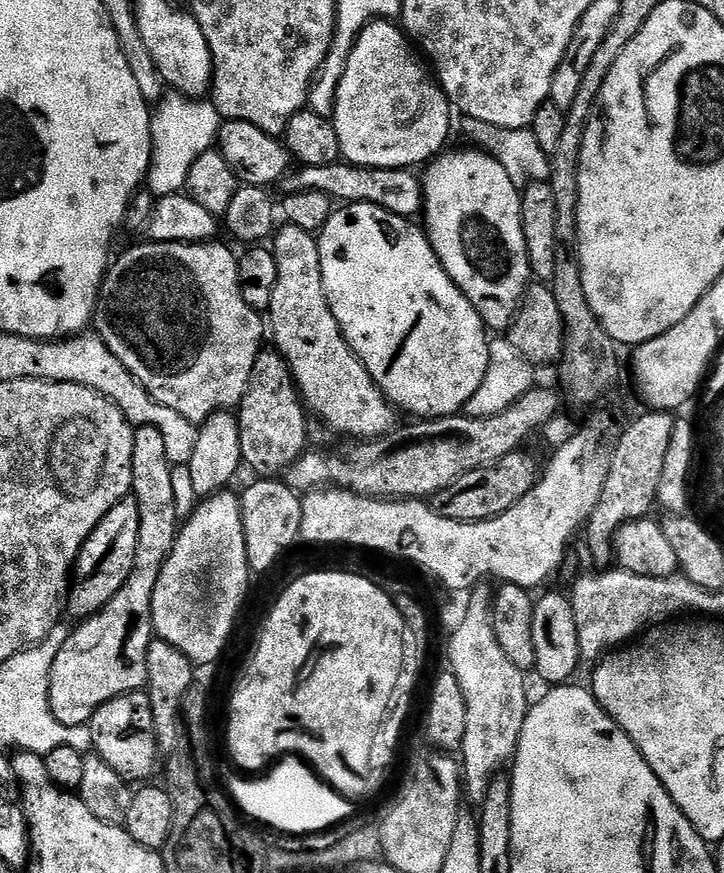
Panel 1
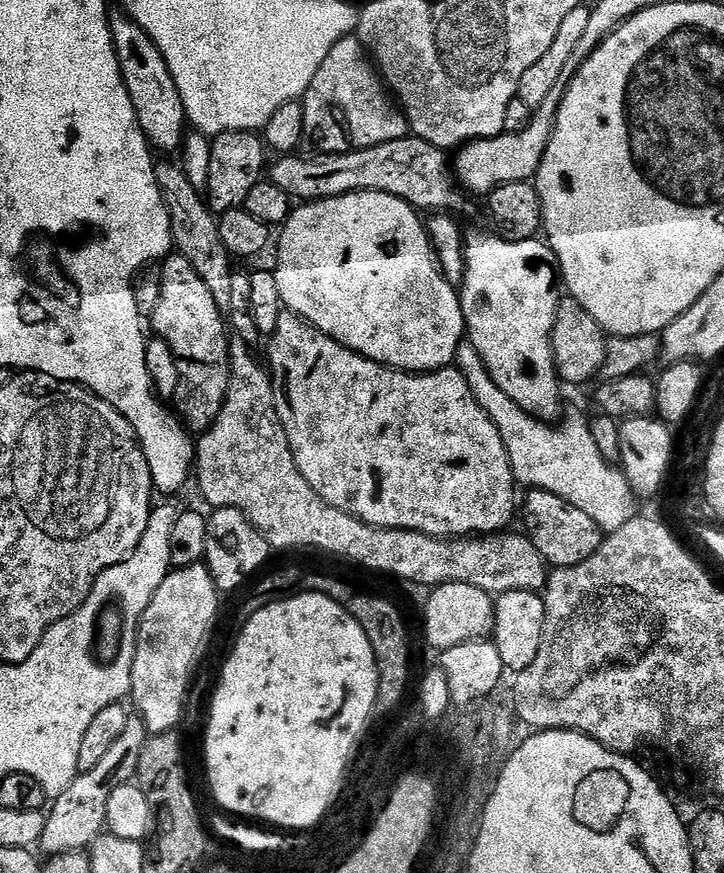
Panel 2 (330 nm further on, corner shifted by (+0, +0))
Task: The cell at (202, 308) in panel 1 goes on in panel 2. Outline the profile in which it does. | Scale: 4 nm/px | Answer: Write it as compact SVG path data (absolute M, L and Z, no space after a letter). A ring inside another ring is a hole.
M172 254L163 261L164 273L160 276L160 297L156 300L156 309L152 312L152 328L159 339L174 350L178 360L178 370L180 371L180 385L176 391L174 401L174 411L181 421L193 433L203 434L211 428L218 418L218 414L224 405L226 390L230 382L230 358L228 357L228 346L230 343L230 328L226 323L225 313L214 302L214 294L198 278L198 270L186 262L186 258L179 254Z

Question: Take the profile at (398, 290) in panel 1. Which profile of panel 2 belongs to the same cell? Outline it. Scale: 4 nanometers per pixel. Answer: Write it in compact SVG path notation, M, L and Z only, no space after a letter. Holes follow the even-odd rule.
M351 192L345 196L335 196L325 200L313 200L293 207L288 219L284 221L280 232L280 245L276 248L276 266L278 294L282 294L285 309L296 316L301 316L308 324L314 325L322 334L334 338L342 346L354 350L359 356L365 356L385 368L395 368L401 372L423 374L439 372L455 361L458 346L465 339L464 315L457 289L449 284L440 272L436 262L436 253L432 250L432 241L428 238L425 221L418 215L417 209L410 207L405 200L385 192Z

